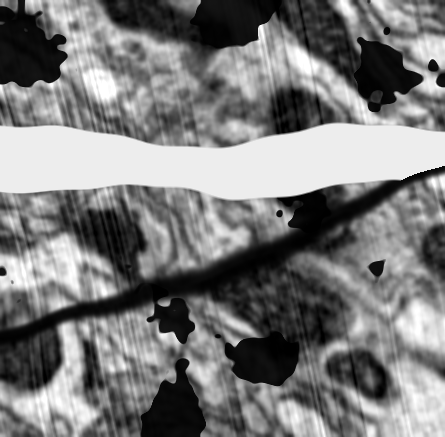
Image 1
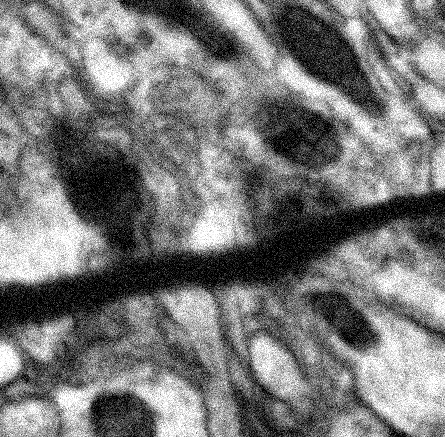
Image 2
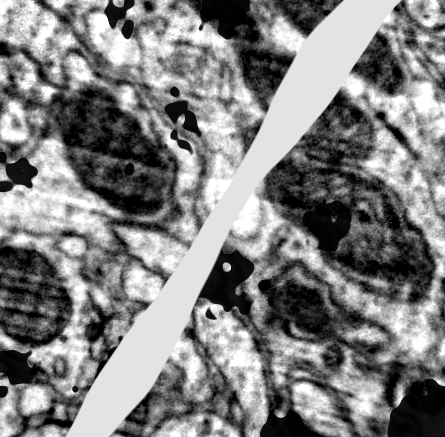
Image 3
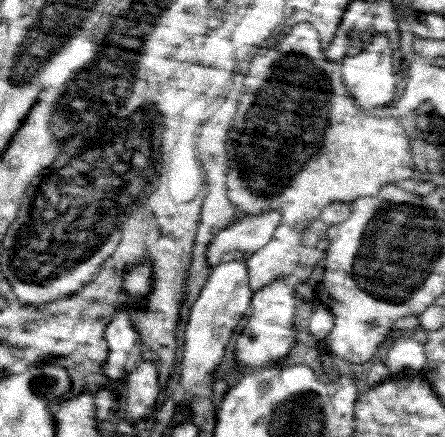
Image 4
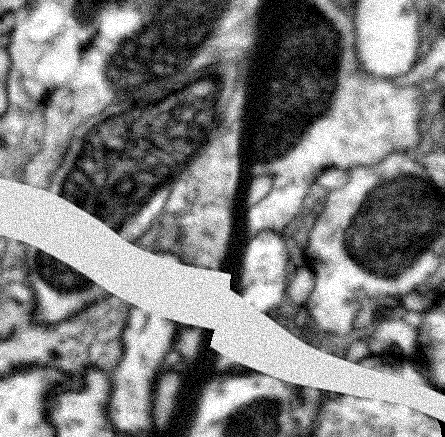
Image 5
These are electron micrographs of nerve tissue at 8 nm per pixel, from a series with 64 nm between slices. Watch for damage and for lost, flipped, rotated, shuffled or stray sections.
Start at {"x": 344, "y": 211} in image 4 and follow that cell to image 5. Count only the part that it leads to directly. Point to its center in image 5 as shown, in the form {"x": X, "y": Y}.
{"x": 331, "y": 178}

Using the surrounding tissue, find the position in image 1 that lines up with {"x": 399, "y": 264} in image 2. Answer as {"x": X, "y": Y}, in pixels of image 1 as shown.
{"x": 418, "y": 301}

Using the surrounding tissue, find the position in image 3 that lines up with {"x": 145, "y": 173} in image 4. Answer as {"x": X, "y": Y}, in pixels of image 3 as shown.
{"x": 280, "y": 195}

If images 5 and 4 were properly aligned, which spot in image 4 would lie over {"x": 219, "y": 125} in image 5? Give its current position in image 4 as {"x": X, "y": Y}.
{"x": 166, "y": 159}

